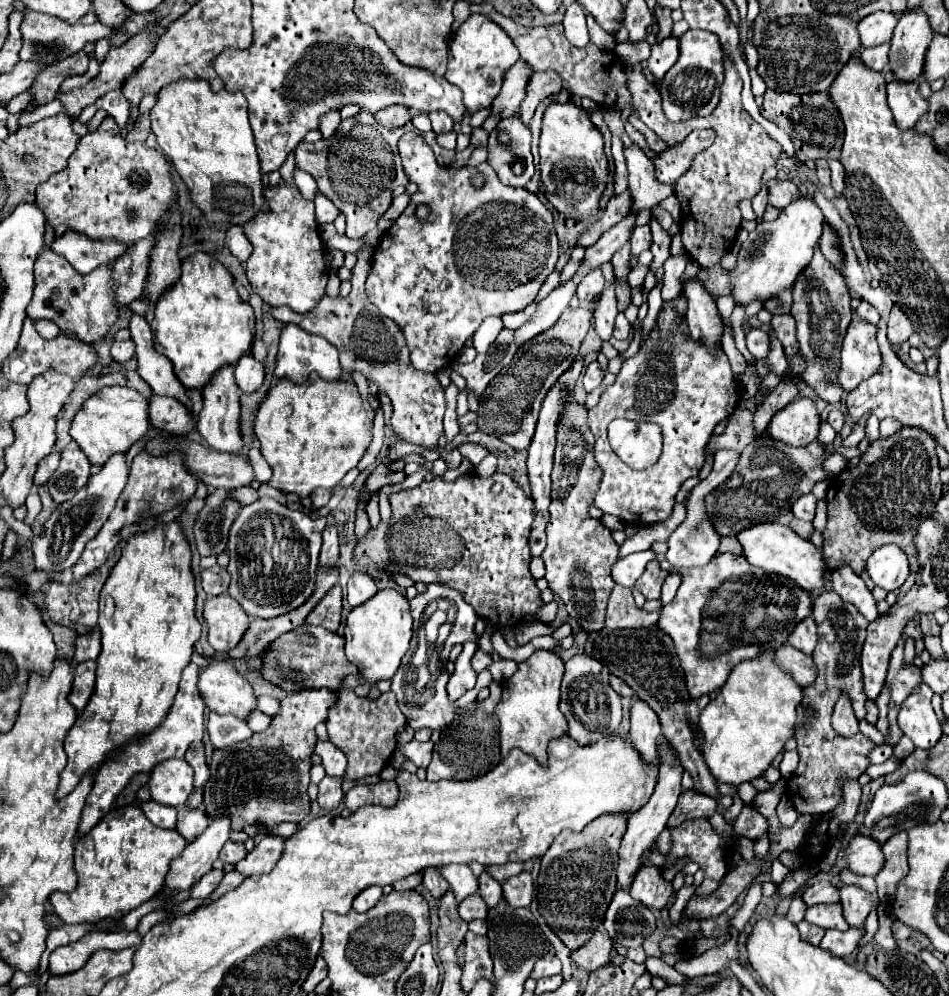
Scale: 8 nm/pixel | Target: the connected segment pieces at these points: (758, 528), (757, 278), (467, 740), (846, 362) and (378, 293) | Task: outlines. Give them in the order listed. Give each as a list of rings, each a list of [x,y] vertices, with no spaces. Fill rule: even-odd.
[[[757,523],[753,527],[739,531],[737,541],[741,543],[743,555],[751,565],[761,567],[767,573],[777,573],[777,575],[789,577],[791,581],[801,585],[801,589],[805,589],[805,591],[811,591],[811,593],[823,591],[823,571],[827,567],[823,561],[823,553],[811,541],[799,537],[789,525]]]
[[[803,197],[787,205],[775,221],[763,221],[753,229],[737,253],[737,267],[729,271],[731,297],[737,305],[747,307],[751,301],[767,303],[783,291],[793,289],[797,277],[809,265],[813,249],[821,237],[823,213],[813,197]]]
[[[491,681],[491,695],[481,703],[471,703],[469,707],[457,713],[453,725],[443,729],[433,747],[433,759],[427,767],[427,781],[469,781],[475,779],[501,763],[499,755],[499,721],[493,711],[497,701],[501,699],[501,683]]]
[[[861,319],[851,321],[841,353],[839,385],[845,391],[855,389],[861,381],[869,379],[881,365],[881,353],[875,341],[877,327]]]
[[[405,133],[399,139],[399,155],[405,175],[417,185],[417,191],[411,195],[399,219],[383,233],[375,249],[365,293],[385,317],[393,319],[403,329],[411,351],[411,365],[421,371],[437,373],[455,363],[457,353],[463,349],[465,341],[473,337],[485,317],[523,311],[537,297],[539,287],[557,263],[557,233],[553,215],[539,197],[527,189],[503,185],[487,163],[461,169],[441,167],[419,133]],[[479,173],[485,177],[481,189],[471,185],[471,177]],[[415,203],[429,205],[431,215],[425,221],[415,217]]]

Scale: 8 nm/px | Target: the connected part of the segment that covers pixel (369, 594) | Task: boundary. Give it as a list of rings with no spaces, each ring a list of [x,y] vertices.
[[[355,571],[347,583],[347,601],[351,607],[355,607],[347,615],[347,625],[345,625],[347,659],[357,665],[365,681],[375,683],[381,679],[391,679],[401,663],[401,657],[409,649],[413,637],[413,617],[409,613],[407,597],[397,589],[379,591],[375,579],[369,573]]]

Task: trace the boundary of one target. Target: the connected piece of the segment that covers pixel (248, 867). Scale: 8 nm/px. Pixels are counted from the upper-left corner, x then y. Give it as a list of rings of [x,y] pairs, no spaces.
[[[269,833],[255,845],[251,853],[247,853],[243,861],[235,865],[235,871],[239,871],[243,877],[265,875],[275,867],[281,853],[283,853],[283,837]]]

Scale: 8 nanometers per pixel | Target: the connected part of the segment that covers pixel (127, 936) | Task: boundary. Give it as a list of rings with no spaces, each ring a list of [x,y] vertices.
[[[93,931],[87,933],[85,937],[81,937],[79,941],[65,945],[65,947],[57,947],[51,957],[49,957],[49,975],[65,975],[65,973],[73,973],[75,969],[81,969],[87,959],[99,951],[99,949],[123,949],[123,947],[137,947],[141,943],[141,937],[131,931],[119,931],[119,933],[111,933],[111,931]]]

